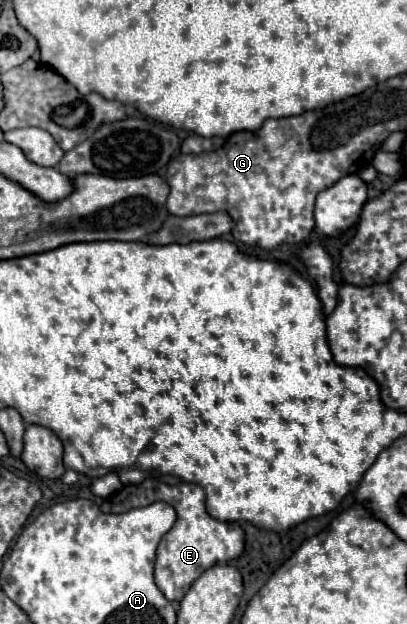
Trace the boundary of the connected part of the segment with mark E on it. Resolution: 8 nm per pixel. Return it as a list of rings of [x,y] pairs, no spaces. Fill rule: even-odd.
[[[147,478],[141,484],[131,484],[107,498],[101,504],[103,512],[121,514],[131,510],[135,504],[151,504],[155,500],[163,500],[171,504],[177,512],[177,522],[171,532],[165,534],[163,542],[157,548],[157,562],[155,562],[155,582],[159,590],[165,594],[167,600],[181,600],[191,584],[211,566],[225,564],[233,558],[239,558],[245,550],[245,532],[239,524],[219,522],[209,516],[205,508],[205,490],[197,484],[177,484],[169,486],[155,478]]]

